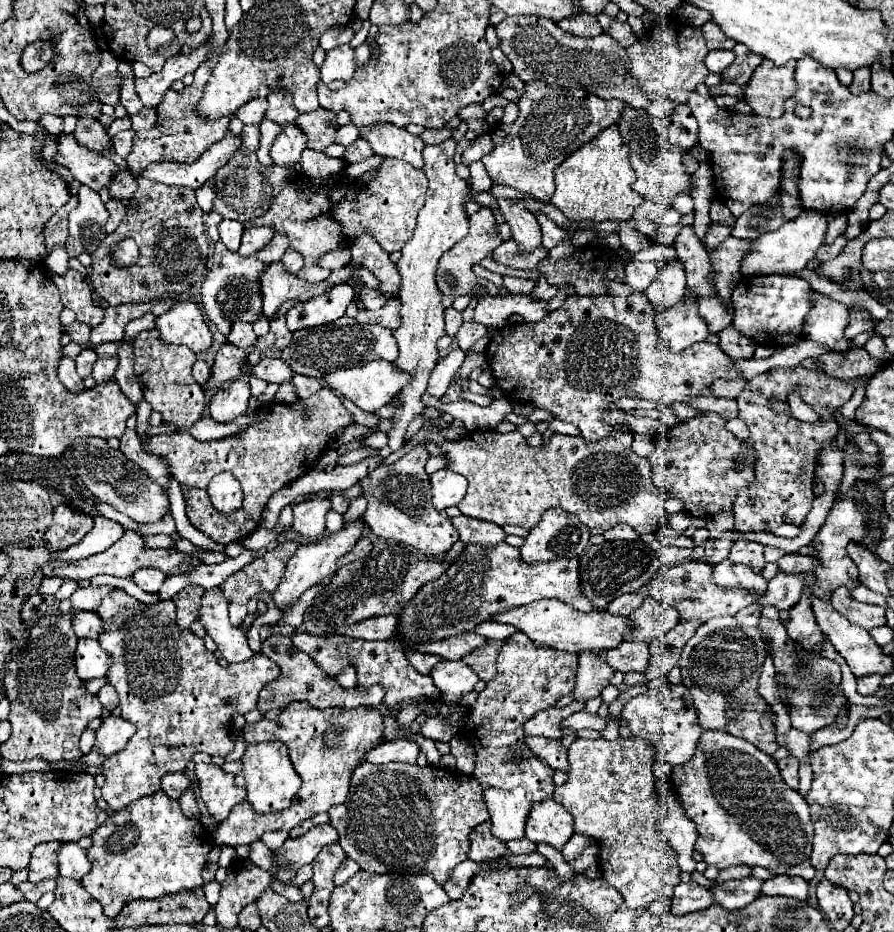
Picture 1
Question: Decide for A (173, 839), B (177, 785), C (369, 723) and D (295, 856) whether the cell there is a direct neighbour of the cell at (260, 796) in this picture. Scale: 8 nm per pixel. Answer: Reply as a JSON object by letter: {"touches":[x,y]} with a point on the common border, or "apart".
{"A":"apart","B":"apart","C":{"touches":[293,768]},"D":"apart"}

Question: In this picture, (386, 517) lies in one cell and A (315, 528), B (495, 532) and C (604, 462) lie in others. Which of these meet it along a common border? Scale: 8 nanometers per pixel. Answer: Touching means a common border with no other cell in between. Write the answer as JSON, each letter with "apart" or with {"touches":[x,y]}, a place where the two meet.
{"A":"apart","B":{"touches":[455,528]},"C":{"touches":[424,449]}}

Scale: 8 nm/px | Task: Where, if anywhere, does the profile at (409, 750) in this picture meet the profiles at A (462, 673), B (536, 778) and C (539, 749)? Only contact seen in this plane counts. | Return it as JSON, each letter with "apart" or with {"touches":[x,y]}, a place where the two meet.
{"A":"apart","B":"apart","C":"apart"}

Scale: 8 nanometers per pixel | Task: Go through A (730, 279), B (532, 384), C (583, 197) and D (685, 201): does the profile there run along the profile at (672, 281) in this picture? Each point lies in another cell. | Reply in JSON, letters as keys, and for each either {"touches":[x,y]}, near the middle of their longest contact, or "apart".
{"A":"apart","B":{"touches":[650,302]},"C":"apart","D":"apart"}

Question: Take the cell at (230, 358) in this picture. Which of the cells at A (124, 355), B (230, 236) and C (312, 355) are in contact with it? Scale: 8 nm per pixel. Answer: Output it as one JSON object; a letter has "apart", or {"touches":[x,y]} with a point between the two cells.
{"A":"apart","B":"apart","C":"apart"}

